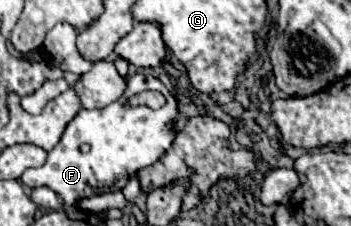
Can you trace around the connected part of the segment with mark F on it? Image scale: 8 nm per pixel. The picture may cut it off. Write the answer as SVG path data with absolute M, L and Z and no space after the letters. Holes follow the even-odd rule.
M135 74L133 78L127 78L127 88L119 100L111 102L101 110L81 108L77 116L67 124L57 146L47 154L45 164L39 168L25 170L21 182L29 188L37 188L37 186L51 188L61 196L65 206L73 206L87 196L123 190L129 178L135 176L137 170L155 164L163 156L163 152L171 146L171 140L175 138L173 126L177 116L179 110L173 94L155 76ZM143 90L161 92L167 104L161 106L159 110L151 110L147 106L137 106L137 108L125 106L125 100L129 96ZM83 142L91 146L87 154L79 150Z

